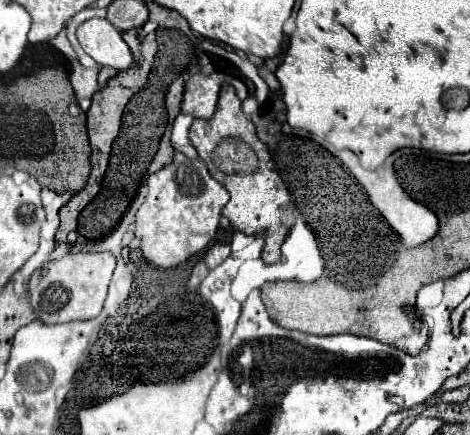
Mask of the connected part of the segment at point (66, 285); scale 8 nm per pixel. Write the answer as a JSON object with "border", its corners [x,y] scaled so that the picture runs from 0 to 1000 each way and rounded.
{"border":[[[145,579],[128,598],[98,602],[89,616],[72,621],[60,648],[64,699],[94,745],[204,731],[221,703],[243,616],[247,593],[234,579]]]}

